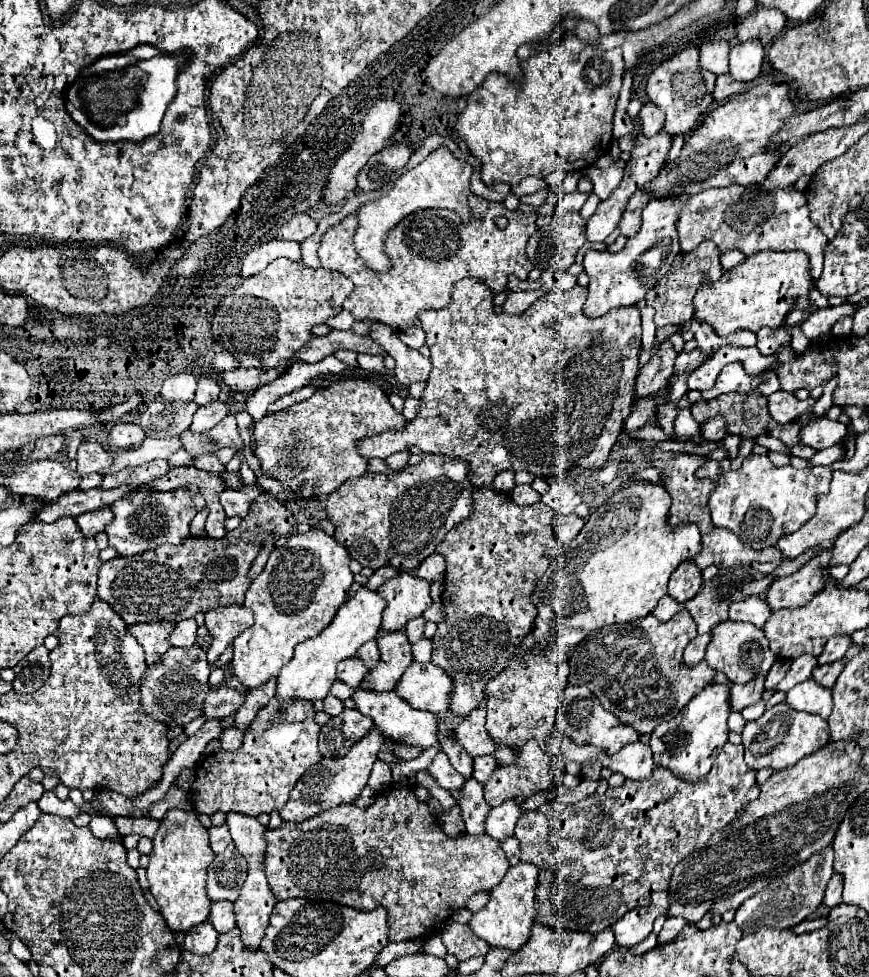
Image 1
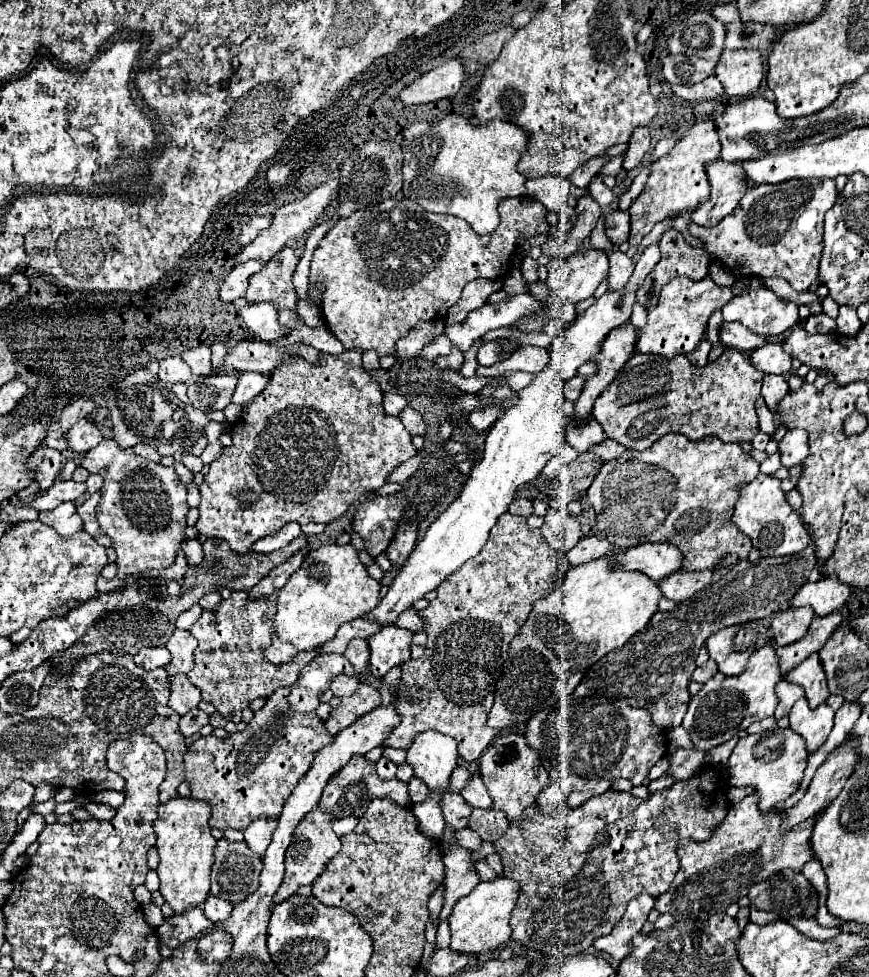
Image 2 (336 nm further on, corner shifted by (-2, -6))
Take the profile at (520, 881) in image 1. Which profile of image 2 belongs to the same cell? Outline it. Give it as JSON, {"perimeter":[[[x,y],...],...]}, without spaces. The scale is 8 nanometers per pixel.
{"perimeter":[[[498,876],[492,882],[480,882],[468,896],[460,898],[448,918],[450,932],[452,932],[450,948],[464,954],[480,954],[480,952],[496,950],[506,942],[510,942],[512,936],[510,918],[516,908],[518,892],[520,892],[518,882],[506,876]]]}

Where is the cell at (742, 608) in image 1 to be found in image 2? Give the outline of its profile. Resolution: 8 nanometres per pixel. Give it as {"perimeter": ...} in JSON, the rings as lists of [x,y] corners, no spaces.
{"perimeter":[[[810,606],[786,608],[780,612],[774,612],[772,622],[770,622],[770,632],[776,644],[786,646],[802,638],[812,622],[812,616],[814,616],[814,610],[810,610]]]}

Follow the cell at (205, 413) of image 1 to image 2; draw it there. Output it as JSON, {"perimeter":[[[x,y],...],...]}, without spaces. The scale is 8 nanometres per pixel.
{"perimeter":[[[242,372],[238,378],[238,386],[232,394],[232,404],[238,406],[246,406],[254,396],[258,396],[262,392],[262,388],[266,386],[268,378],[256,372]]]}

